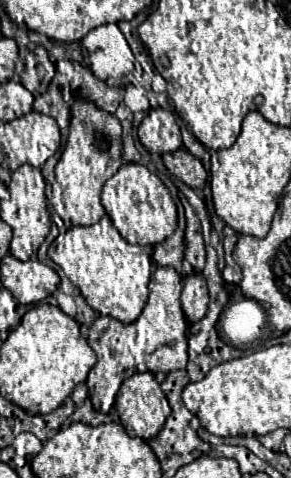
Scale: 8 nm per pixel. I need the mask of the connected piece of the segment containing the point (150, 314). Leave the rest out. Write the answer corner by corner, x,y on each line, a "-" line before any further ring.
156,268
150,278
150,298
132,324
122,324
112,316
98,316
90,326
88,344
96,352
98,362
90,370
86,384
90,400
96,412
106,414
114,406
120,384
136,372
172,372
186,368
188,364
188,338
186,338
186,316
180,306
182,280
174,268

